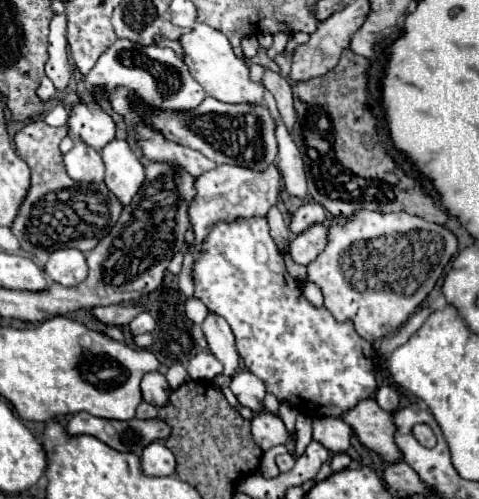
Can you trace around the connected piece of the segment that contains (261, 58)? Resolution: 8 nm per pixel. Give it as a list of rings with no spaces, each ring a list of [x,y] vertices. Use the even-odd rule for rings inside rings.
[[[261,48],[258,51],[257,55],[254,56],[253,58],[250,58],[250,59],[245,58],[245,63],[248,67],[250,67],[254,64],[259,64],[259,65],[267,66],[267,67],[269,67],[269,69],[271,69],[275,72],[280,71],[279,67],[275,64],[275,61],[271,60],[267,56],[267,49],[266,48]]]

